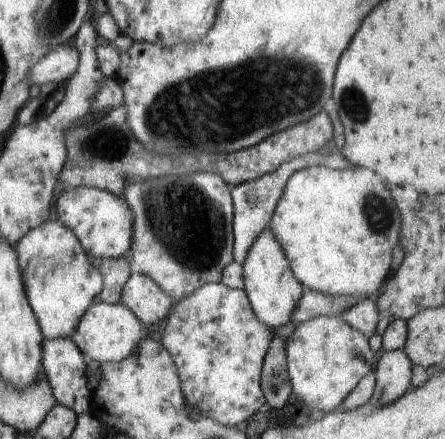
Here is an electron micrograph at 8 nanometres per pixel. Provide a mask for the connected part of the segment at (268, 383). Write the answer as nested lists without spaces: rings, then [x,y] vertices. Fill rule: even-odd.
[[[274,336],[262,364],[260,386],[267,404],[273,408],[283,408],[293,392],[285,346],[286,338]]]

